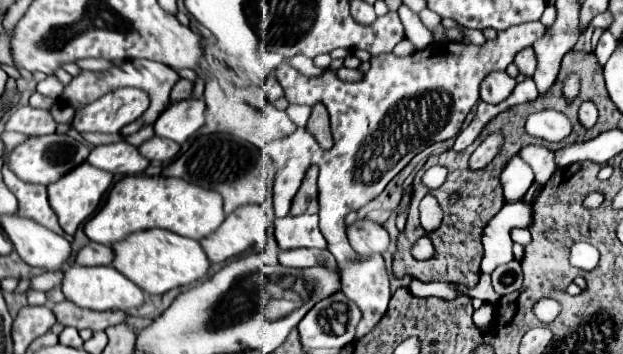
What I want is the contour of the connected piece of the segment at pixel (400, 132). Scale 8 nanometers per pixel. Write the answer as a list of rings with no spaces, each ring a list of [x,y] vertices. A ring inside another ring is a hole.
[[[527,22],[521,26],[513,26],[505,32],[499,32],[495,42],[487,42],[485,46],[475,46],[475,44],[459,44],[459,42],[441,42],[437,44],[437,50],[433,46],[425,48],[425,50],[417,50],[415,54],[407,56],[407,58],[399,58],[395,54],[379,54],[373,56],[371,68],[369,72],[359,80],[359,82],[341,82],[335,72],[327,70],[317,78],[307,78],[303,74],[299,74],[295,68],[291,68],[289,64],[281,62],[275,70],[279,84],[285,90],[285,98],[293,104],[323,104],[329,112],[331,118],[331,132],[335,138],[335,146],[333,150],[321,150],[319,144],[315,142],[315,138],[311,134],[307,134],[305,130],[297,130],[295,134],[283,138],[283,140],[274,140],[267,146],[267,154],[273,160],[273,164],[277,164],[277,180],[273,186],[275,196],[283,196],[283,162],[299,162],[297,166],[303,166],[303,172],[297,174],[299,178],[305,176],[307,168],[317,166],[319,168],[319,218],[321,218],[321,234],[327,240],[327,248],[329,252],[337,258],[337,264],[341,268],[341,290],[343,294],[353,300],[359,308],[361,308],[361,322],[357,326],[357,338],[365,336],[367,332],[373,330],[373,326],[381,320],[381,316],[387,310],[391,292],[389,292],[389,276],[385,270],[385,262],[383,256],[371,256],[365,262],[355,262],[357,254],[353,252],[351,244],[347,238],[345,214],[349,214],[351,210],[359,210],[365,204],[369,204],[373,198],[377,198],[385,186],[411,162],[411,158],[419,152],[423,152],[427,146],[435,144],[435,142],[443,142],[449,140],[453,136],[457,136],[457,132],[461,130],[461,124],[465,122],[465,116],[469,114],[469,110],[477,104],[479,100],[479,84],[481,80],[493,72],[493,70],[505,70],[515,54],[527,46],[531,46],[543,37],[545,26],[541,22]]]

